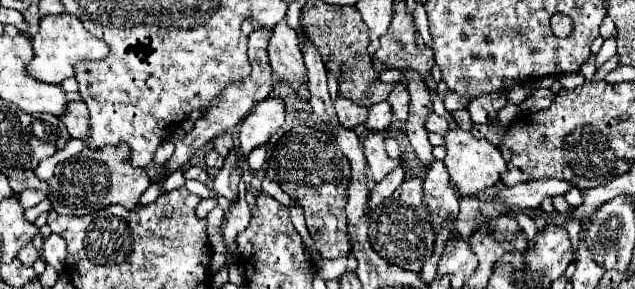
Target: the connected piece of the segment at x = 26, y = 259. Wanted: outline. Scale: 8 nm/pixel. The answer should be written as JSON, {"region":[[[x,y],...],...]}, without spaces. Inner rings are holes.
{"region":[[[26,245],[24,249],[20,249],[20,253],[16,255],[24,265],[32,265],[36,259],[40,259],[40,253],[34,249],[34,245]]]}

